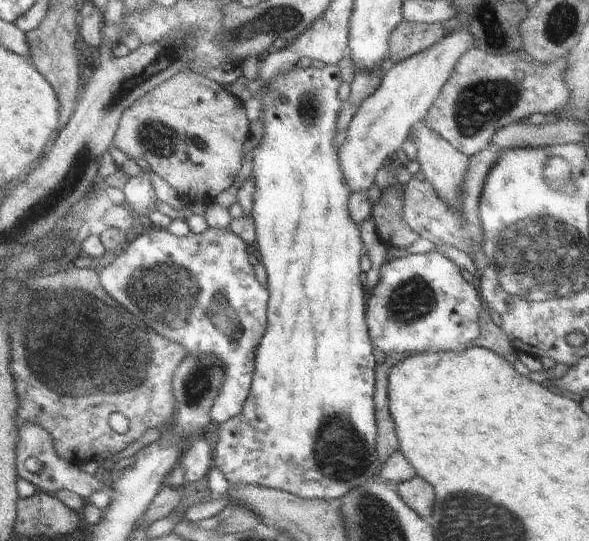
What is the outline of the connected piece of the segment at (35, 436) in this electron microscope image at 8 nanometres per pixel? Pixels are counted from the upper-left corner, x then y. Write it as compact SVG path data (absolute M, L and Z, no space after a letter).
M18 420L18 424L22 424L16 430L16 456L18 456L16 458L16 469L18 477L34 484L39 491L50 495L56 494L58 490L70 490L70 492L80 496L86 503L92 494L106 490L104 483L84 473L72 462L60 458L54 450L50 434L42 426L30 424L30 422L24 422L24 420Z

